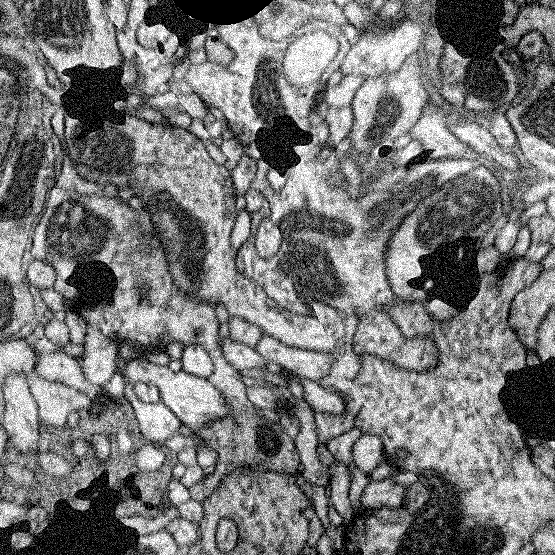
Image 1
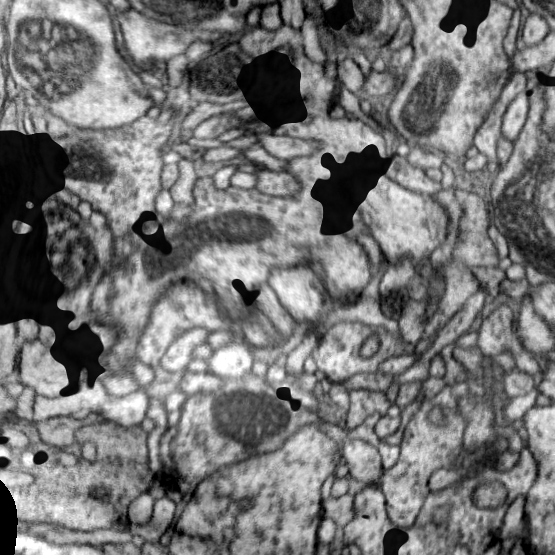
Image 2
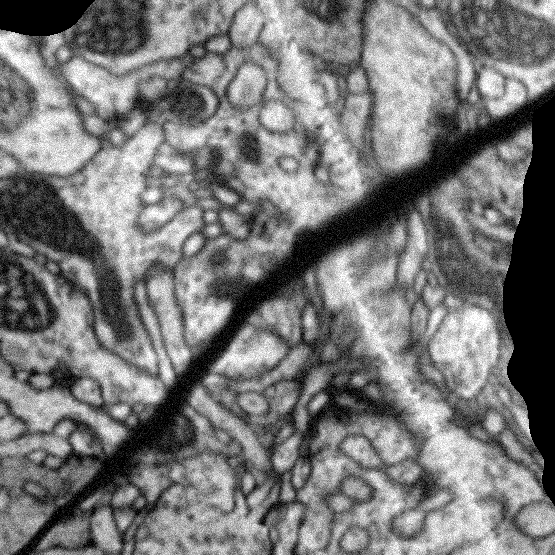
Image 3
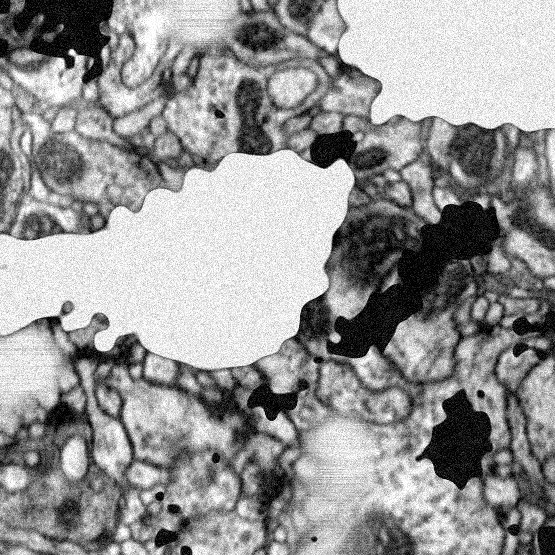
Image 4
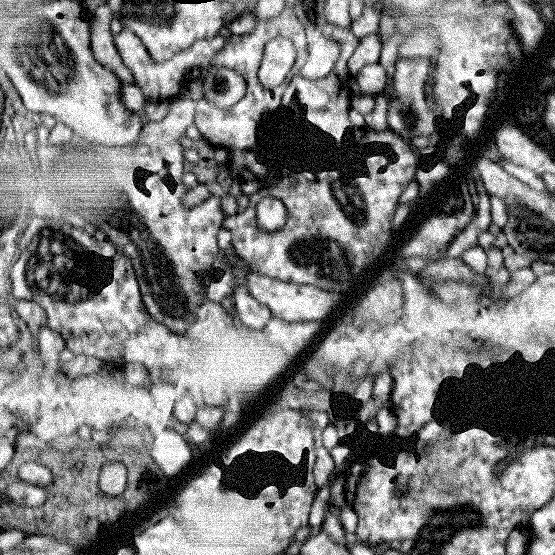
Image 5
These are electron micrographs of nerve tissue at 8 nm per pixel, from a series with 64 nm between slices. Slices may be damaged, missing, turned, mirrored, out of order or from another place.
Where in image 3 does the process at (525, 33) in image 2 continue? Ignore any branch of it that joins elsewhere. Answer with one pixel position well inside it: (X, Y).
(490, 83)

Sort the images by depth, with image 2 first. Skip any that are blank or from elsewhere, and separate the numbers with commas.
2, 3, 5, 1, 4

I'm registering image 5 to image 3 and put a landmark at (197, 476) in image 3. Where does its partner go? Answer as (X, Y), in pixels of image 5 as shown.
(277, 428)

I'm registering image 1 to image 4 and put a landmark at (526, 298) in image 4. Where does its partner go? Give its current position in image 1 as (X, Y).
(554, 217)

